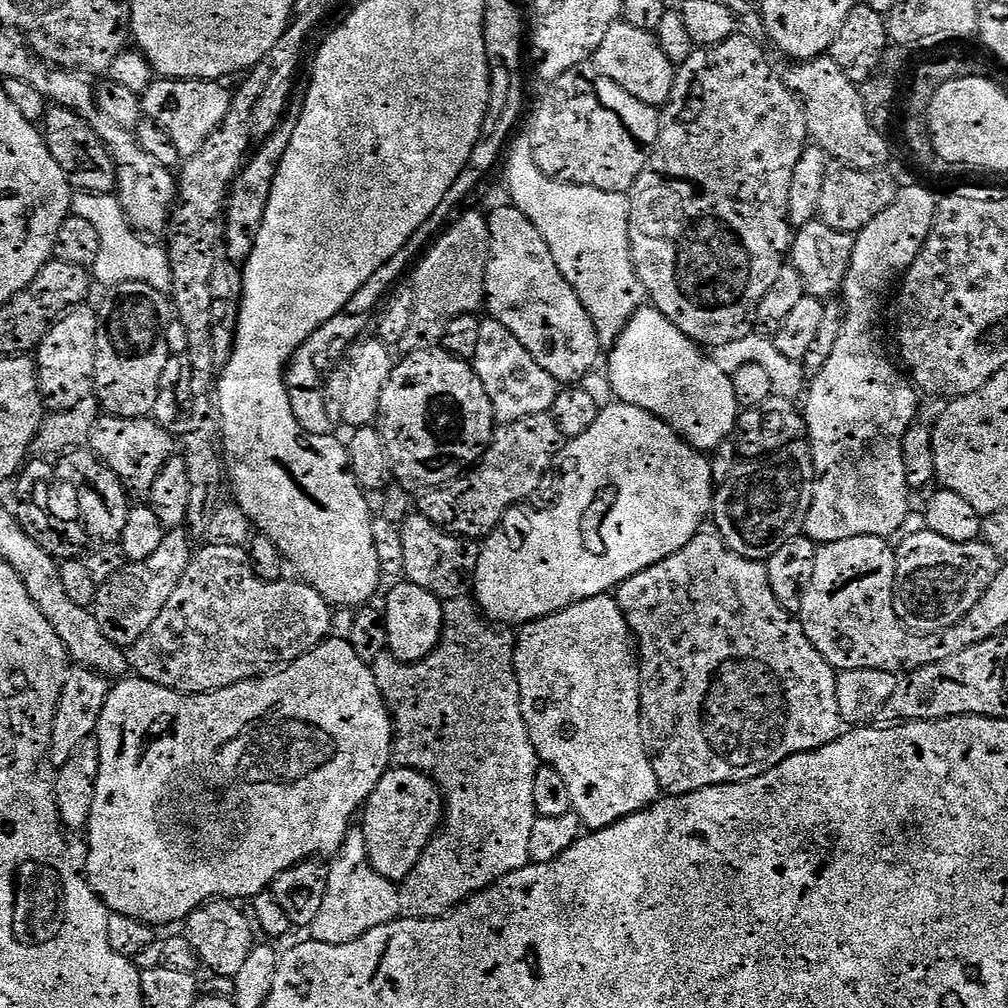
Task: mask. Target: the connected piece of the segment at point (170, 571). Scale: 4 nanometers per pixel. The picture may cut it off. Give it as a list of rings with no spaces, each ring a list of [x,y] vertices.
[[[171,529],[165,533],[154,554],[142,562],[129,561],[120,572],[97,587],[92,611],[106,638],[120,647],[130,648],[154,624],[188,569],[192,557],[190,542],[191,537],[185,529]]]

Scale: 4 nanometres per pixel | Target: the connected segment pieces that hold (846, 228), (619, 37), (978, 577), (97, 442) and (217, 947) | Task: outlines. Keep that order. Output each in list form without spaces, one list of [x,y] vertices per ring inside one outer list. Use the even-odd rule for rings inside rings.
[[[839,162],[829,163],[825,185],[821,189],[817,219],[836,231],[853,235],[888,208],[896,200],[897,191],[898,184],[895,184],[888,170],[864,172]]]
[[[623,22],[610,26],[606,38],[602,38],[602,46],[598,46],[594,63],[610,82],[618,82],[626,94],[634,94],[638,102],[646,102],[646,106],[654,106],[657,110],[663,109],[674,90],[677,65],[666,58],[655,32],[638,30],[638,26]]]
[[[923,532],[913,534],[910,538],[899,541],[895,545],[896,553],[896,597],[894,608],[900,621],[913,634],[939,634],[943,628],[954,626],[967,612],[974,610],[978,598],[986,594],[986,590],[994,582],[1001,561],[994,550],[985,544],[983,539],[962,542],[950,542],[950,538],[942,538],[942,534]]]
[[[102,414],[94,422],[94,430],[90,430],[87,447],[95,455],[99,456],[103,464],[123,482],[125,489],[131,490],[133,493],[136,491],[141,492],[141,494],[147,494],[151,492],[154,486],[154,478],[158,478],[162,466],[166,466],[166,462],[174,455],[172,434],[169,429],[157,424],[155,419],[152,418],[135,420],[134,418],[122,418],[121,416]]]
[[[224,898],[205,902],[188,915],[182,928],[183,935],[188,937],[190,946],[196,952],[197,961],[203,967],[205,964],[210,971],[228,978],[234,978],[238,970],[242,970],[246,958],[250,958],[250,950],[254,947],[254,939],[252,940],[254,924],[249,913],[247,911],[244,913],[242,909],[235,908],[232,904],[235,903]]]

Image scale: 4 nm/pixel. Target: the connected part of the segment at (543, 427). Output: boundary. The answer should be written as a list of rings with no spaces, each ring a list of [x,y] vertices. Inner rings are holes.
[[[546,412],[534,414],[530,418],[522,418],[518,422],[500,424],[493,431],[491,441],[484,449],[478,463],[471,470],[465,471],[438,488],[429,488],[420,500],[419,515],[424,516],[434,526],[452,536],[459,536],[465,540],[483,541],[496,531],[504,522],[504,517],[513,511],[515,504],[520,504],[540,483],[548,472],[548,467],[557,463],[562,445],[566,438],[558,430],[554,418]]]

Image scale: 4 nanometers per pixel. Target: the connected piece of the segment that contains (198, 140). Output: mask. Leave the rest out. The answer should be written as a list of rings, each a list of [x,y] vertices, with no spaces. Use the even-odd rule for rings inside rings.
[[[163,78],[153,79],[153,84],[149,86],[140,96],[140,111],[143,119],[149,120],[158,126],[158,129],[164,130],[174,147],[178,150],[181,158],[187,158],[198,154],[202,146],[222,126],[226,114],[232,105],[233,93],[224,89],[225,85],[219,80],[165,80]]]

